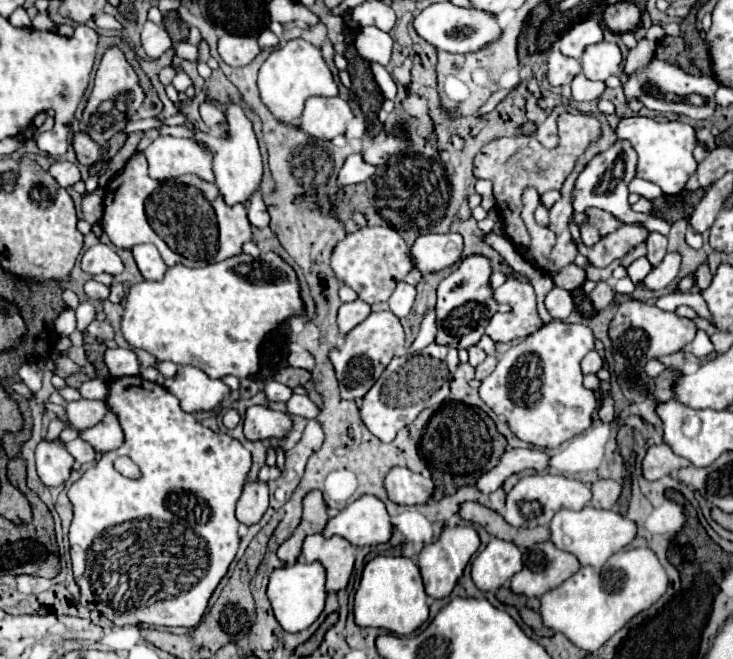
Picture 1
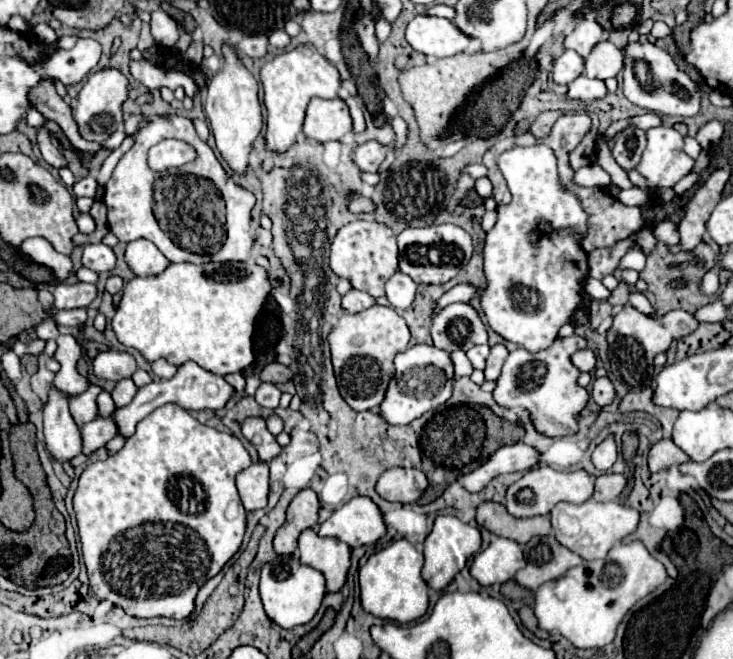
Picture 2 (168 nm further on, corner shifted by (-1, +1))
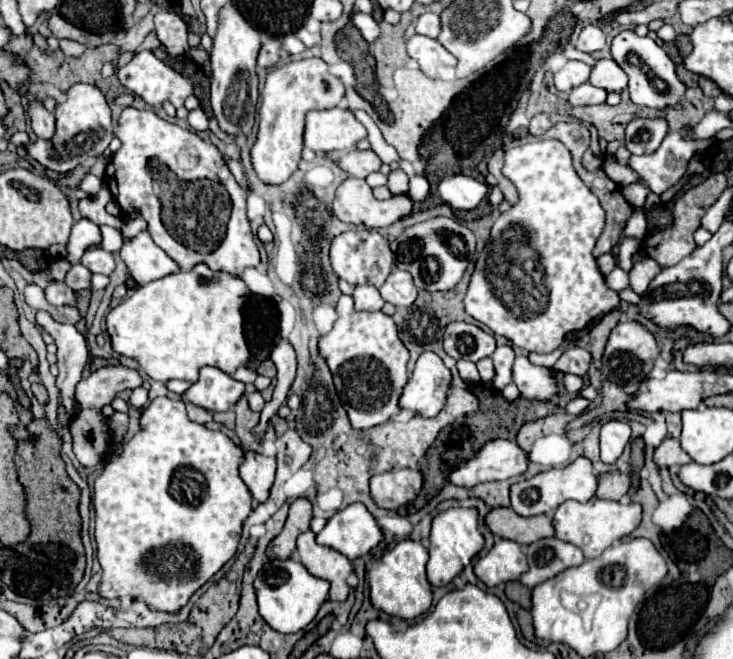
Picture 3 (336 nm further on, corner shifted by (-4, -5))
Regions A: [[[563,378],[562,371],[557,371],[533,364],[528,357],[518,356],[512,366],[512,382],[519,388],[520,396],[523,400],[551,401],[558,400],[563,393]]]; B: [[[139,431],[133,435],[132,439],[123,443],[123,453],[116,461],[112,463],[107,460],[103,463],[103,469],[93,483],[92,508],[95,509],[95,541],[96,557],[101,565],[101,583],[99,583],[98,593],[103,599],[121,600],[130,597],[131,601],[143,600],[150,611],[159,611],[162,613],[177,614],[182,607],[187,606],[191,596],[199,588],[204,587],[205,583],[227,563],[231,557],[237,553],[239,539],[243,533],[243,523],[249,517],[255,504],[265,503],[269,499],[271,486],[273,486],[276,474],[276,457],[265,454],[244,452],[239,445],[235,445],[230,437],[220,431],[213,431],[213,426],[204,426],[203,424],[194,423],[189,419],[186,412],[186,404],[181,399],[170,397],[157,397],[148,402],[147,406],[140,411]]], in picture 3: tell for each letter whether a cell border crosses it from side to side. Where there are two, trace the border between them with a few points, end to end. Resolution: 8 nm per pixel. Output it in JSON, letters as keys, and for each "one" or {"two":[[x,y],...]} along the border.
{"A":"one","B":{"two":[[245,452],[242,463],[238,467],[238,476],[249,491],[253,503]]}}

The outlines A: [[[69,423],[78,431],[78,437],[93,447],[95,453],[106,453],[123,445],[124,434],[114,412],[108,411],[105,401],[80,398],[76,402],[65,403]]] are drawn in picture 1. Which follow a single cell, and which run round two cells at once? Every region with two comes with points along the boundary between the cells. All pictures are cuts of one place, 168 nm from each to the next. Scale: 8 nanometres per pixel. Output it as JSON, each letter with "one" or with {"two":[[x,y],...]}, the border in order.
{"A":{"two":[[108,411],[96,424],[78,431]]}}

